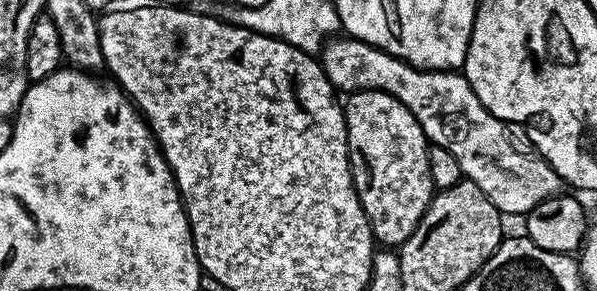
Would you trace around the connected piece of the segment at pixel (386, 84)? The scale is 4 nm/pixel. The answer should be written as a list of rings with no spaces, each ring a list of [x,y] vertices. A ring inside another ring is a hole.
[[[350,36],[324,41],[322,54],[323,71],[336,91],[380,90],[401,100],[413,112],[417,124],[421,124],[428,143],[453,152],[457,164],[461,164],[464,179],[477,184],[500,214],[525,216],[537,204],[560,193],[557,172],[539,155],[526,130],[489,113],[462,73],[418,70],[405,60]]]

